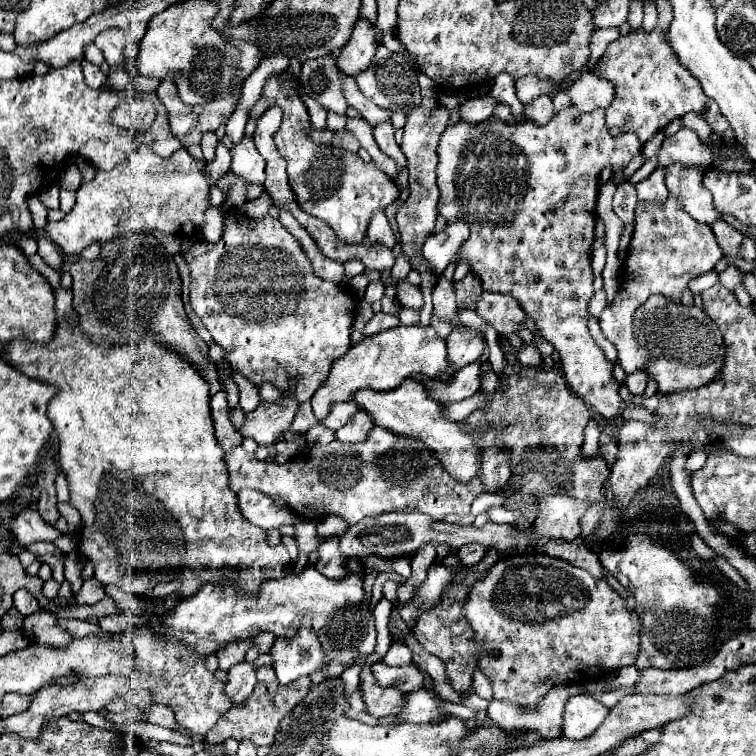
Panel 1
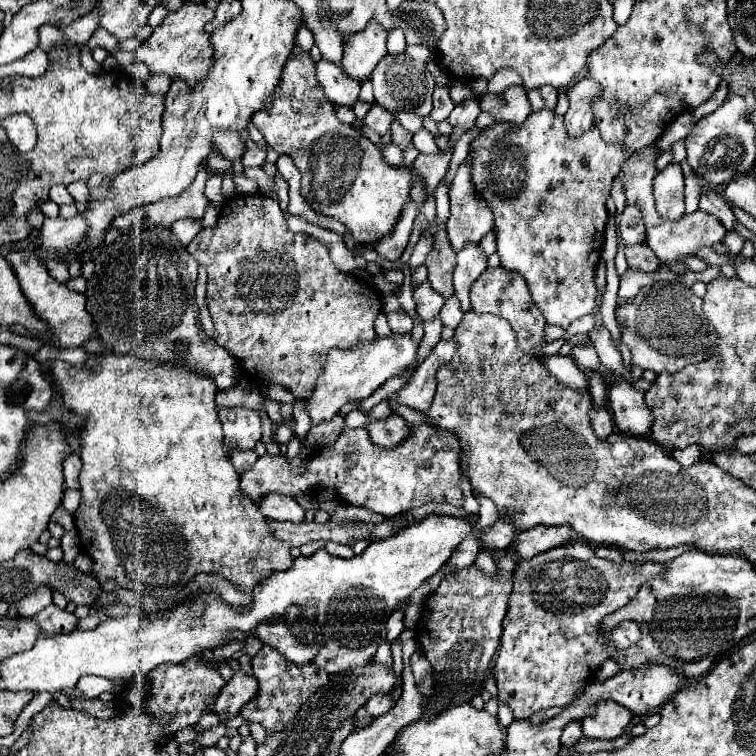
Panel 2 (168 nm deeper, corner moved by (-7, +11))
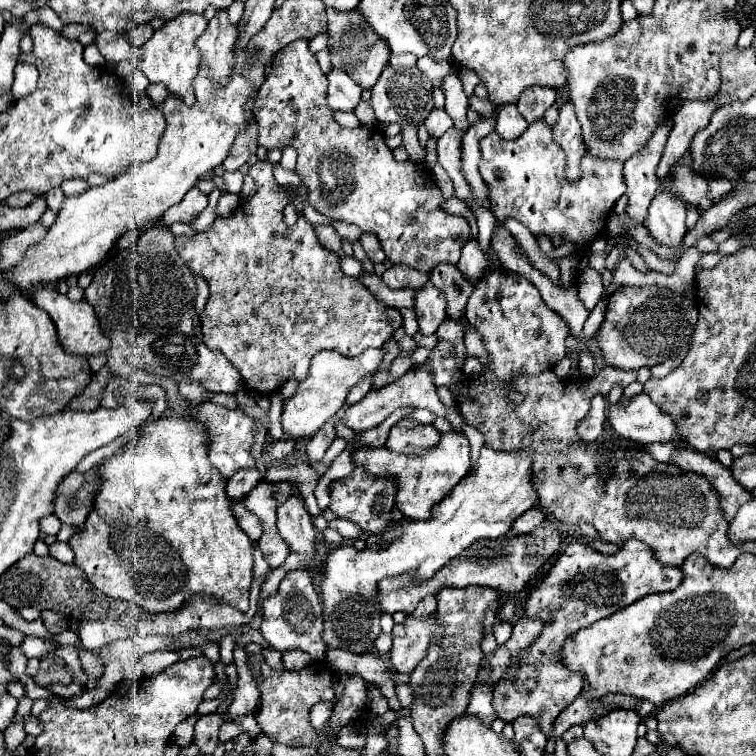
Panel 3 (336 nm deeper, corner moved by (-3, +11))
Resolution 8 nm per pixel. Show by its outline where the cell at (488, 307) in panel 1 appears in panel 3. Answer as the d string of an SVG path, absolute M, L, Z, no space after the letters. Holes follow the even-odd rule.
M491 273L487 281L477 281L465 309L467 321L483 335L485 347L493 359L493 373L501 381L511 381L513 373L543 373L553 369L565 357L567 323L545 305L537 287L519 273Z

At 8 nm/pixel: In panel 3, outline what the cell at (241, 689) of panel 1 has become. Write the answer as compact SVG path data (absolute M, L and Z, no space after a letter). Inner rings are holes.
M227 711L227 713L209 713L209 715L203 715L197 719L195 723L195 743L199 745L199 751L203 755L211 755L215 745L217 745L217 733L219 733L219 727L225 723L225 721L233 721L237 719L239 715L247 715L243 711Z

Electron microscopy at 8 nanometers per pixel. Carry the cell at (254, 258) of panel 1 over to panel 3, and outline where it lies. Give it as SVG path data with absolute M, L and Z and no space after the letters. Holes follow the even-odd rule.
M257 161L249 167L257 193L229 217L217 217L207 231L195 237L175 239L179 257L193 273L205 277L211 291L201 315L203 343L209 349L221 351L237 367L245 385L259 393L273 393L289 379L303 381L311 357L323 349L355 357L367 347L383 347L395 329L401 327L399 311L377 301L359 279L347 277L341 271L339 257L319 243L313 225L305 217L299 217L295 227L283 223L283 207L289 203L289 195L285 187L275 183L271 167L273 163L269 161Z

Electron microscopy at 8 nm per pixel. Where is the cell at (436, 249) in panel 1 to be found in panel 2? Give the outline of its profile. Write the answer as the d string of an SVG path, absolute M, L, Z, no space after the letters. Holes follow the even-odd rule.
M471 153L459 165L457 175L453 179L451 193L449 193L451 195L451 217L449 217L449 221L447 221L445 227L447 227L447 235L449 235L449 241L451 241L451 245L453 245L455 251L463 249L463 245L467 245L467 243L479 243L493 229L493 213L491 213L487 201L475 189L473 177L471 177L469 159L471 159Z

